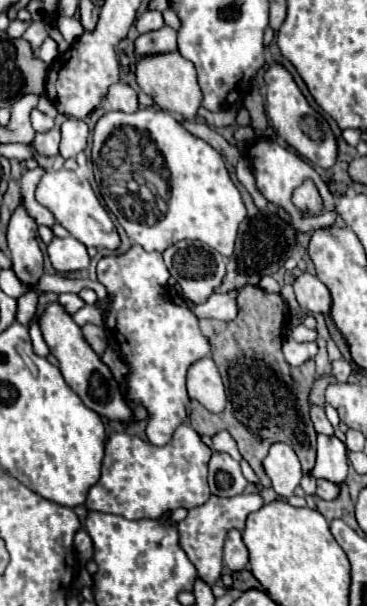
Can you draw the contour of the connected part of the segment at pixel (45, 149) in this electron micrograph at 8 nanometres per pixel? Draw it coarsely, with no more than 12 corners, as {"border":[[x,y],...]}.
{"border":[[59,129],[37,133],[35,155],[57,155]]}

